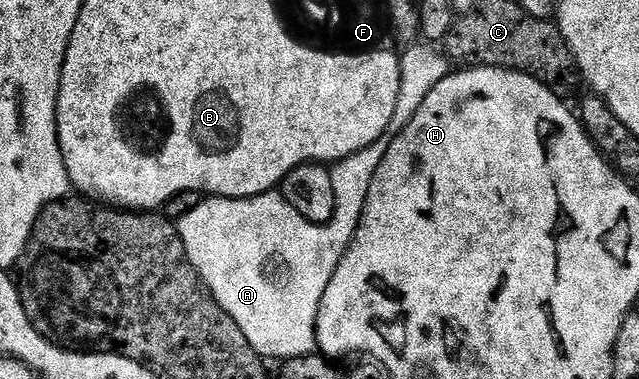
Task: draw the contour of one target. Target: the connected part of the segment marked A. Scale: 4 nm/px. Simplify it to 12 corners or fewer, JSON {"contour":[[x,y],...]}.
{"contour":[[400,61],[389,129],[330,168],[335,216],[268,193],[177,221],[189,261],[264,360],[316,354],[321,297],[373,173],[449,74]]}

